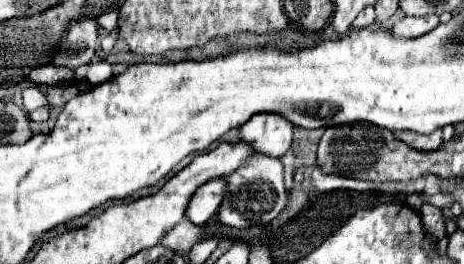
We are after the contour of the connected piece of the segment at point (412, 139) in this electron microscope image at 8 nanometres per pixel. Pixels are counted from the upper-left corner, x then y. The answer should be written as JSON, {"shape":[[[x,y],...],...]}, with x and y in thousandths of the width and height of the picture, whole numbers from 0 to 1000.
{"shape":[[[953,489],[927,504],[927,511],[905,511],[905,504],[849,504],[849,519],[858,519],[862,534],[871,534],[875,549],[884,549],[888,564],[901,572],[935,572],[944,564],[957,534],[953,534]]]}

